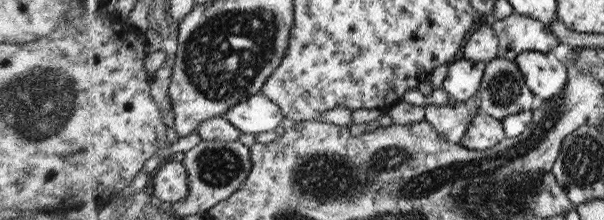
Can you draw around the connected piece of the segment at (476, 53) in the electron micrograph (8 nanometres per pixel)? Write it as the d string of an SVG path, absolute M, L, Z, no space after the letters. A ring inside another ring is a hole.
M484 22L473 35L469 36L469 41L463 48L462 59L480 61L488 63L499 56L500 44L491 24Z

